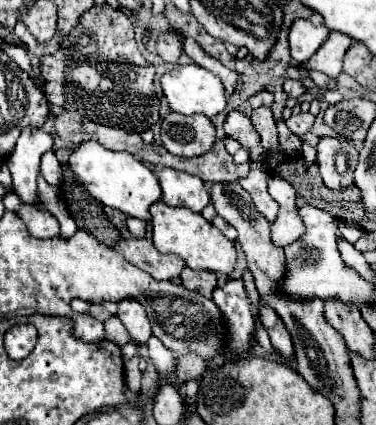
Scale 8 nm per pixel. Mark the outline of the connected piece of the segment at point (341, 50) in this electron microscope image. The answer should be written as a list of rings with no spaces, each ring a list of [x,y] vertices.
[[[331,32],[329,40],[323,44],[321,50],[317,50],[301,68],[317,70],[323,74],[329,74],[329,78],[337,78],[341,74],[341,64],[347,48],[351,46],[351,38],[341,32]]]

